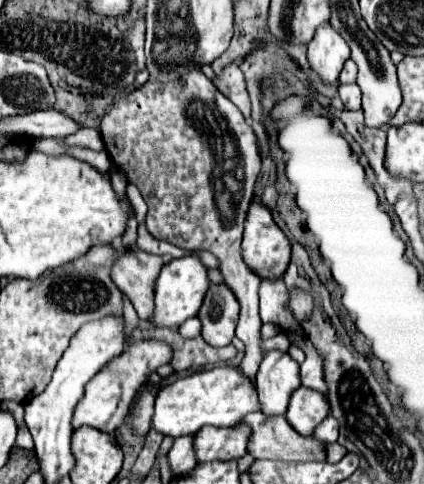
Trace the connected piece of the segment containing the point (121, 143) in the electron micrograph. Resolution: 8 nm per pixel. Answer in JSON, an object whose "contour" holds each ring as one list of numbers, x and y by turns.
{"contour":[[195,69,195,71,189,71,185,73,183,77,179,77,177,81,173,83,157,83,157,81,147,81,145,85,141,85,139,89,135,89,133,93,129,93,129,97,121,103,117,103,103,119,101,119,101,137,103,137,103,143,105,143,105,151,107,155,111,157,113,165,119,167,119,169,125,169,125,175,127,175,127,181,133,183,145,203,149,205,149,211,147,211,147,229,149,233,155,237,155,239,163,239,163,241,169,241,181,249,187,249,187,251,197,251,197,249,203,249,203,251,211,251,217,259,219,259,219,271,225,279,225,283,233,289,233,293,237,295,237,301,241,305,241,317,239,317,239,325,237,325,237,337,245,343,245,357,239,365,241,373,255,381,255,375,259,371,259,365,261,365,261,359,265,357,265,349,261,347,263,339,261,339,261,319,259,319,259,297,257,297,257,289,259,289,259,283,261,283,261,277,257,277,243,261,243,255,241,255,241,239,243,239,243,221,245,221,245,215,247,215,247,209,249,209,249,203,253,201,253,187,255,187,255,181,257,181,257,175,261,171,261,149,259,149,259,141,257,141,257,135,255,131,251,129,251,125,245,121,245,117,241,115,241,111,223,95,217,91,217,87,201,73,201,69]]}

